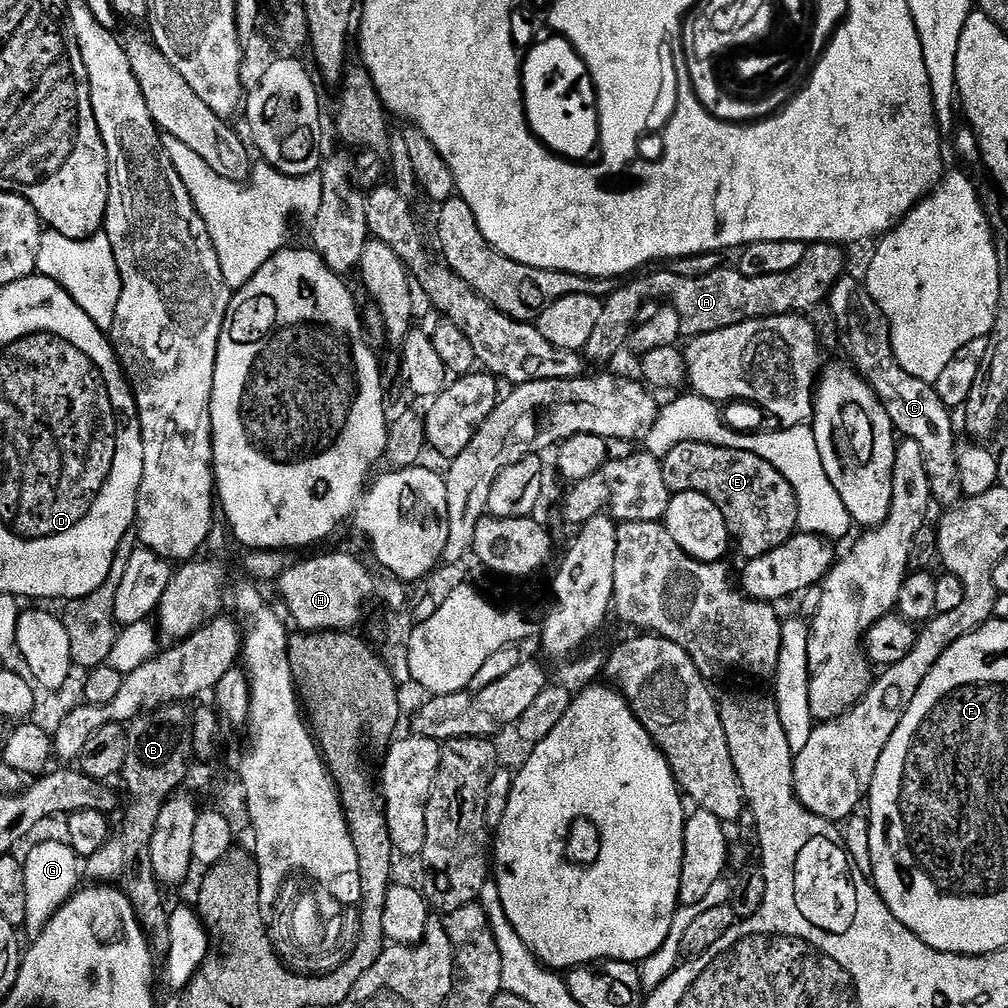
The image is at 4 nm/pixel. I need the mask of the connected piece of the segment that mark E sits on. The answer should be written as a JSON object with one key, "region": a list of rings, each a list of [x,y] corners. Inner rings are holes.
{"region":[[[682,442],[674,446],[662,458],[664,465],[664,481],[666,486],[674,494],[678,492],[697,492],[706,494],[710,502],[722,510],[722,518],[726,518],[729,537],[740,547],[744,558],[753,560],[795,536],[798,531],[798,498],[786,482],[786,478],[770,462],[758,458],[758,454],[750,454],[746,450],[730,450],[722,446],[714,446],[706,442]]]}

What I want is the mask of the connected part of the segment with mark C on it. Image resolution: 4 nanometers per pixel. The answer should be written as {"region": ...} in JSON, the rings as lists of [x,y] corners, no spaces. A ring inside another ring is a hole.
{"region":[[[851,274],[841,276],[828,296],[826,308],[836,319],[836,332],[840,335],[845,354],[852,359],[849,360],[851,367],[876,391],[882,406],[886,406],[886,414],[890,414],[893,429],[903,439],[913,440],[922,446],[929,473],[955,473],[958,468],[958,443],[956,432],[952,429],[953,413],[940,401],[933,385],[922,382],[922,378],[914,378],[914,374],[906,374],[906,370],[898,366],[888,325],[867,287],[861,281],[859,284]]]}

